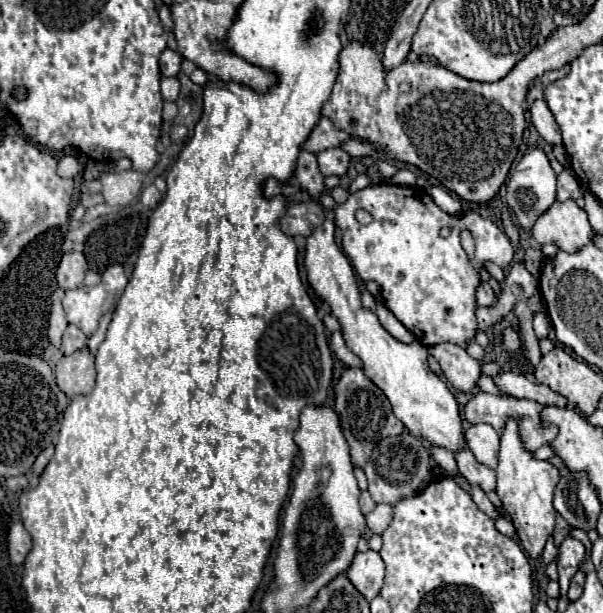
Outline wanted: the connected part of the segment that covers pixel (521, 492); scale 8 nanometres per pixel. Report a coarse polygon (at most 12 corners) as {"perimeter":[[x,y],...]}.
{"perimeter":[[518,421],[500,437],[496,493],[524,551],[554,529],[560,473],[524,449]]}

